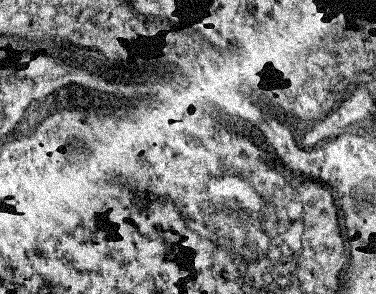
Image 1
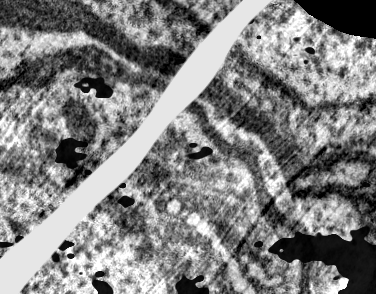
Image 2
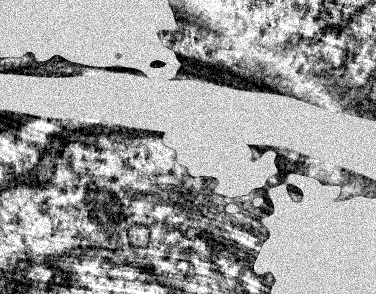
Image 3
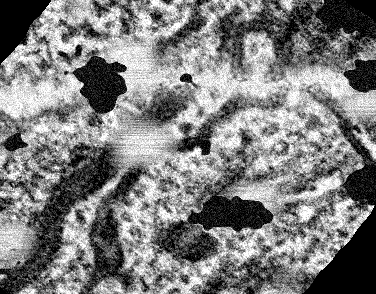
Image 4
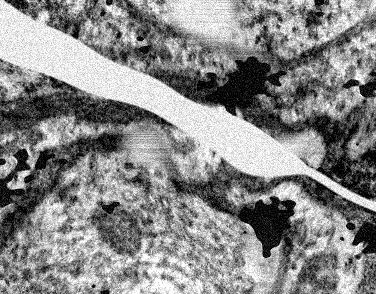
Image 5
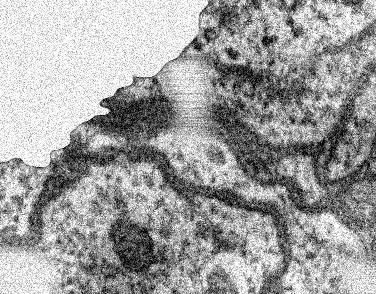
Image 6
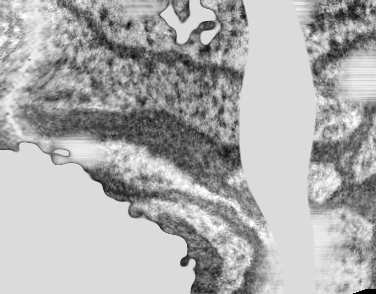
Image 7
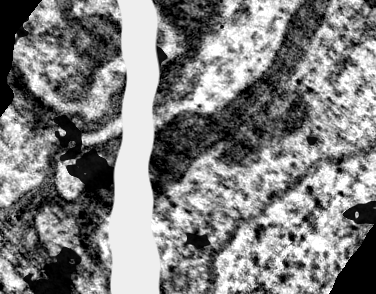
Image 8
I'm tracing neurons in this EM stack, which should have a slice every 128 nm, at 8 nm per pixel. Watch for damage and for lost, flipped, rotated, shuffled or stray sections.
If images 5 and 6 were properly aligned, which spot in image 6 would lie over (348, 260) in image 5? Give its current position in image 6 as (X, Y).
(356, 246)

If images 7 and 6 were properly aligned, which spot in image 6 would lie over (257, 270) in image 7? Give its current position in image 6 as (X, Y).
(268, 278)

